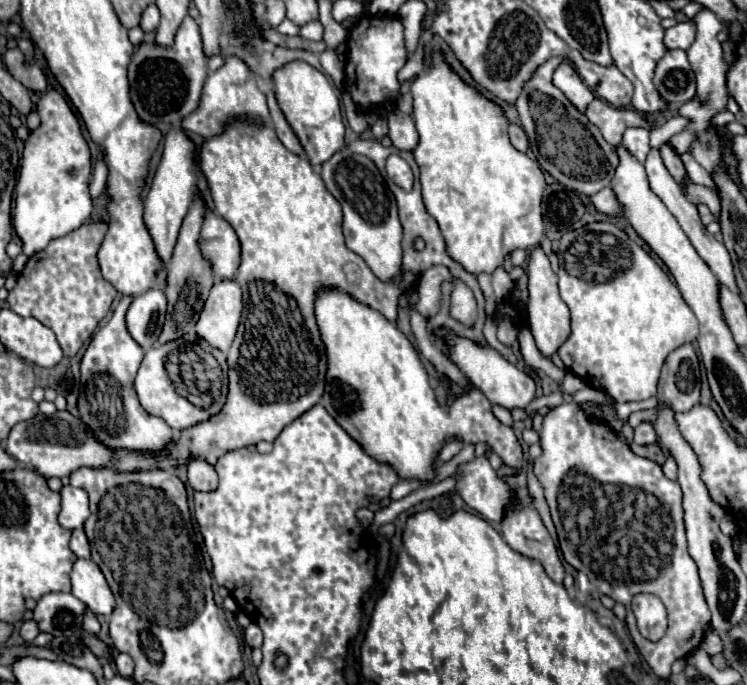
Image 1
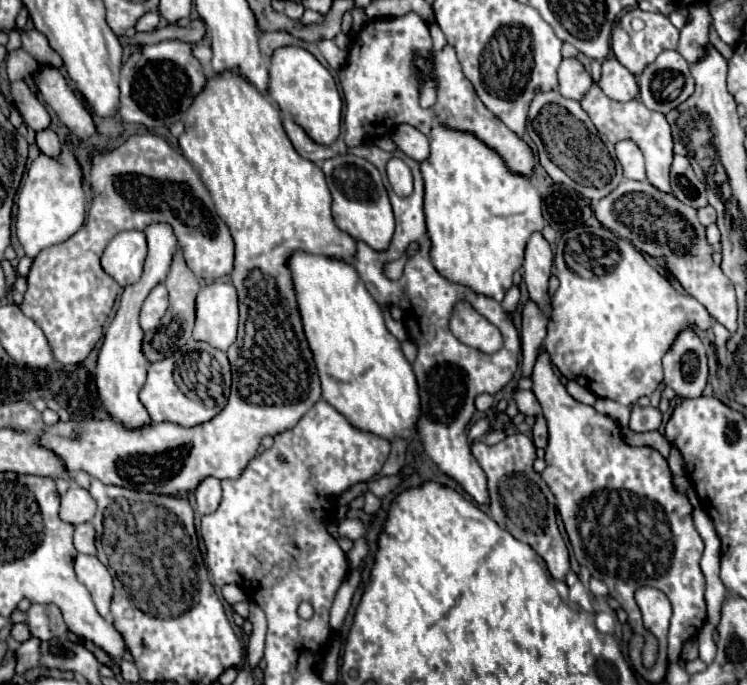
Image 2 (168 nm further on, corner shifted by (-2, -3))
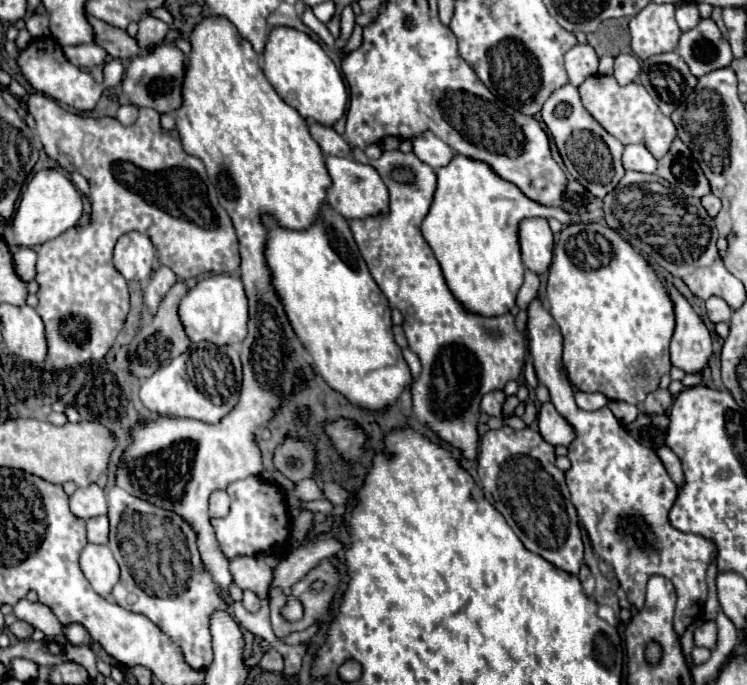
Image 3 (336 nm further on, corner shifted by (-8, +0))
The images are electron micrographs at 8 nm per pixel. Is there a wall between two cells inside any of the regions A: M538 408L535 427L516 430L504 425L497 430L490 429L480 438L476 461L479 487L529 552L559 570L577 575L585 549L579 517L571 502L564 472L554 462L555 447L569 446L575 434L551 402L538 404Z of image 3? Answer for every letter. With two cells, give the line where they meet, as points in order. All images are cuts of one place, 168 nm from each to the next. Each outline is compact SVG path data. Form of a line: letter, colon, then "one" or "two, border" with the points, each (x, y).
A: two, border (535, 426), (536, 430), (549, 443), (555, 446)

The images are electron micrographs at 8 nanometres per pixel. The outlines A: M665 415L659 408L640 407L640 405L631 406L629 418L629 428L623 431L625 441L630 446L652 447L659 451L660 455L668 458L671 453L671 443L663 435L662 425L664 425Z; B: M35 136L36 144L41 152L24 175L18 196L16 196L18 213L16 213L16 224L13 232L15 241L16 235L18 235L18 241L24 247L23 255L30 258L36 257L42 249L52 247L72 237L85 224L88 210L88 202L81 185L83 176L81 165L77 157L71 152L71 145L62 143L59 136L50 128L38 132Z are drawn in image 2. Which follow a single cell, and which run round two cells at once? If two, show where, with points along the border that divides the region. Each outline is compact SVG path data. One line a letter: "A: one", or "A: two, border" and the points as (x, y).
A: two, border (629, 429), (638, 432), (661, 429)
B: two, border (65, 144), (61, 147), (57, 158), (41, 153)

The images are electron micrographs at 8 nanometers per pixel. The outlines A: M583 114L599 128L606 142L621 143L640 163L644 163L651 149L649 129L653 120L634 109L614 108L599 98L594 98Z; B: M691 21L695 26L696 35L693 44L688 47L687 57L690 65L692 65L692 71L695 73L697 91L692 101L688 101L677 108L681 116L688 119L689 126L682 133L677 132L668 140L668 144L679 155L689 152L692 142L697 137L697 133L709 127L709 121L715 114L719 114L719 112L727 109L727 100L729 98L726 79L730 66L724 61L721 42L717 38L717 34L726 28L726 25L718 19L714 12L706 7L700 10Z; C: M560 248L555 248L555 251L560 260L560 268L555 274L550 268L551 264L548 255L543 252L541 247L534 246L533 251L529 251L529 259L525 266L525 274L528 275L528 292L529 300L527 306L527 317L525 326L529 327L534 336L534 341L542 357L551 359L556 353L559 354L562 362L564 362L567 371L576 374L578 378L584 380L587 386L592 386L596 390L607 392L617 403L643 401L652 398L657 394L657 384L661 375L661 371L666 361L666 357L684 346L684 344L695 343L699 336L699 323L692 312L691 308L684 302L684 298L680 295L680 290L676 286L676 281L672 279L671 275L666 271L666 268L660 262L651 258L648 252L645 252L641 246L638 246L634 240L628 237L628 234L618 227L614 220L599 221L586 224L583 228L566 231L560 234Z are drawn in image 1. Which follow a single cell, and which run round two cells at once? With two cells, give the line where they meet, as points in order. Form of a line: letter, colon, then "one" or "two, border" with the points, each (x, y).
A: two, border (648, 129), (642, 126), (631, 126), (623, 133), (621, 142)
B: one
C: two, border (557, 273), (558, 292), (560, 298), (567, 306), (570, 315), (570, 331), (557, 352)

